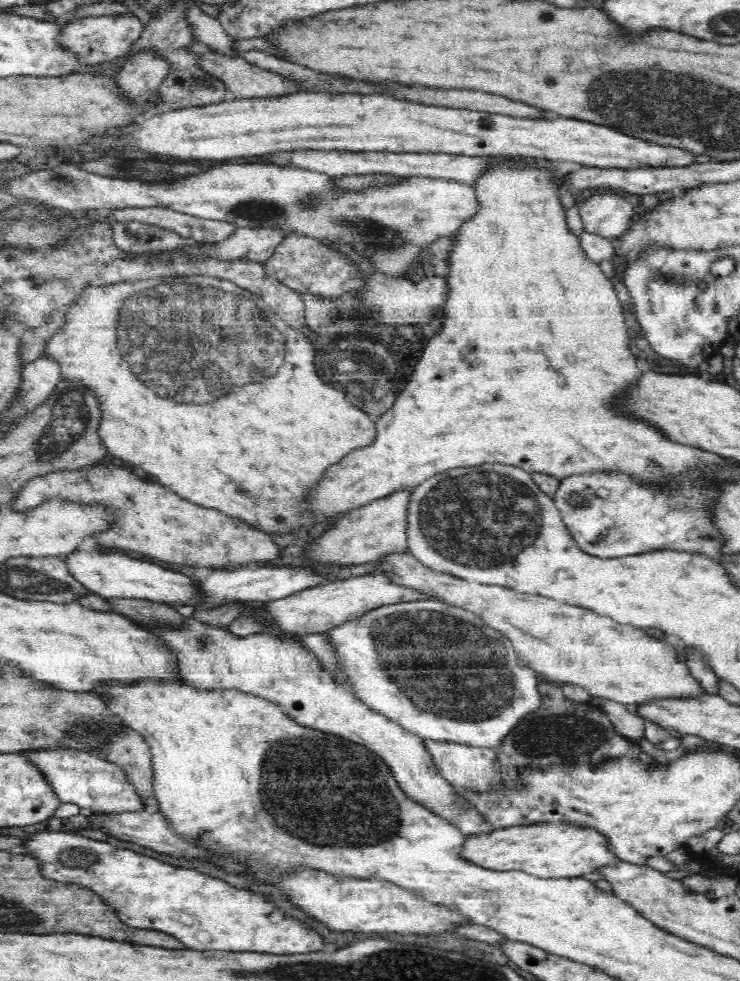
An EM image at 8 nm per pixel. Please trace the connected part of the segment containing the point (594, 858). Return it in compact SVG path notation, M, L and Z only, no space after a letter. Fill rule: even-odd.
M514 826L468 834L457 858L492 873L522 872L543 879L580 877L618 860L608 854L602 837L584 834L583 828L575 826Z

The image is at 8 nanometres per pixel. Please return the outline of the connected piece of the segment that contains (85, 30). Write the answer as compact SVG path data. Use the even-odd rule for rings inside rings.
M84 15L60 24L55 45L73 56L79 66L98 66L123 55L142 36L143 30L138 18Z

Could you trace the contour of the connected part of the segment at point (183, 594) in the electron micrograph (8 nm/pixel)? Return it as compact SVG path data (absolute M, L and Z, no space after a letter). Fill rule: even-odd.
M78 550L64 556L70 573L86 586L92 586L98 595L104 598L124 596L124 598L152 600L159 603L179 602L179 604L198 604L202 602L195 594L188 594L192 586L188 586L188 578L162 568L158 564L132 558L122 552L102 552L102 550Z

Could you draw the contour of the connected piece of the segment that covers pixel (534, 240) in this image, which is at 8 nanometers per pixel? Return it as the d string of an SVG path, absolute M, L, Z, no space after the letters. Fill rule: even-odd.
M508 168L508 170L490 170L486 176L482 176L476 184L474 184L474 188L476 189L476 195L480 199L480 212L476 214L476 217L472 218L472 220L468 220L466 224L464 224L457 232L458 237L460 237L460 242L458 242L458 246L452 250L452 254L450 254L450 285L452 285L452 294L450 294L450 318L448 318L448 322L444 322L445 326L440 335L437 335L430 344L428 344L428 348L426 348L426 352L424 352L424 356L420 358L420 362L416 364L416 370L414 370L414 374L412 374L412 378L410 378L410 382L408 382L408 386L404 388L402 392L399 392L400 396L397 402L392 405L380 418L374 421L376 436L373 438L373 442L367 444L366 446L361 446L359 449L354 449L352 452L348 453L340 462L336 462L336 464L332 464L318 480L316 480L316 484L302 496L302 502L300 504L306 504L306 508L302 508L302 514L300 514L300 518L306 514L308 518L312 518L312 520L330 520L330 518L334 518L334 516L338 516L338 514L346 514L352 512L352 510L358 510L363 508L363 506L370 505L373 502L384 500L384 498L388 498L388 496L394 496L394 494L399 494L400 492L410 492L414 490L416 486L420 486L422 482L427 481L433 474L438 474L445 472L450 469L464 469L468 466L478 466L484 463L492 463L492 462L500 462L502 464L510 464L512 466L516 466L520 469L526 470L530 473L542 472L548 473L556 478L563 479L568 475L573 475L576 473L585 473L585 472L598 472L598 470L616 470L616 468L620 468L620 466L628 466L628 470L632 470L632 472L636 472L636 470L640 470L640 474L644 476L644 470L648 470L648 466L652 466L652 462L660 462L660 466L666 466L668 470L666 473L680 473L684 472L688 466L692 466L692 464L698 464L698 462L709 462L709 464L718 464L720 457L716 454L710 454L709 452L702 452L700 450L696 450L695 448L684 448L684 446L672 446L670 442L664 442L664 438L660 438L660 436L656 436L656 434L652 434L652 430L646 430L644 432L644 426L632 426L632 422L616 422L616 418L608 418L608 414L604 414L604 410L600 410L600 402L604 402L604 398L608 398L608 394L612 394L612 390L620 390L620 386L624 386L624 382L628 382L628 378L636 378L638 376L638 366L636 366L636 362L632 362L634 358L632 358L632 354L628 352L628 332L627 327L624 324L624 317L622 316L622 310L625 308L622 307L621 301L616 295L614 291L614 286L610 282L610 279L606 278L602 271L600 271L600 267L593 262L590 262L584 251L581 249L581 242L579 241L579 237L574 236L570 233L566 221L565 221L565 210L561 207L559 203L559 198L557 197L558 188L555 188L553 184L551 184L551 178L554 174L550 174L549 172L538 172L537 170L529 170L529 168Z

